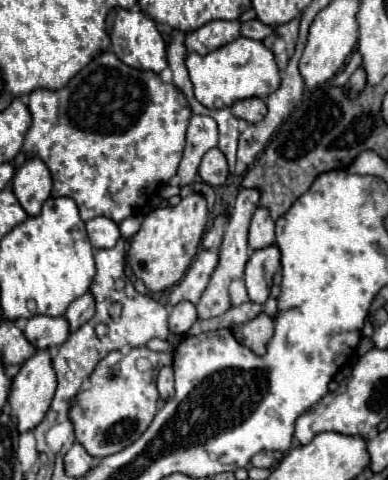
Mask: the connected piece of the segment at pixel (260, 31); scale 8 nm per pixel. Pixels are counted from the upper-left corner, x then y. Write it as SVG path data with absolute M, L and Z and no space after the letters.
M253 19L253 21L247 21L247 23L241 23L241 35L243 37L249 37L249 39L257 39L257 41L263 41L267 35L271 35L273 29L269 25L263 25L259 19Z

